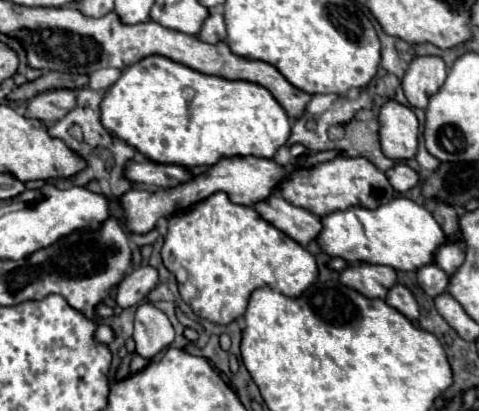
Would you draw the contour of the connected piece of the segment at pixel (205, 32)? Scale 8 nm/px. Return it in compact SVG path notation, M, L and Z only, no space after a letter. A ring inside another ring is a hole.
M210 11L210 15L204 19L200 33L196 35L200 41L206 43L218 43L226 39L226 27L224 27L224 19L218 11Z

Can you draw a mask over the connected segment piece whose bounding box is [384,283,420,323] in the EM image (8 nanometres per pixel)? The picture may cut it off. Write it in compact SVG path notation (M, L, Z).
M396 283L394 287L390 287L384 301L386 301L390 307L402 311L402 315L406 315L410 321L414 321L414 323L418 321L418 313L420 313L420 311L418 311L418 303L416 303L414 295L412 295L404 285Z

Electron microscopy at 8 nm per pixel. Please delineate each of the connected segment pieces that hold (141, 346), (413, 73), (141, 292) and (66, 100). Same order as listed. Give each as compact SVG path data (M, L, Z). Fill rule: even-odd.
M142 303L136 309L132 337L136 341L138 355L150 359L172 343L174 329L160 309L156 309L152 303Z
M414 57L402 79L402 89L408 103L412 107L426 109L426 99L442 87L442 79L446 79L446 65L440 57Z
M142 265L126 275L118 287L116 303L120 307L138 305L158 285L158 271L152 265Z
M56 89L56 91L48 91L32 97L28 101L24 115L30 119L38 119L46 127L50 127L58 119L62 119L68 111L72 111L74 103L76 103L76 91Z

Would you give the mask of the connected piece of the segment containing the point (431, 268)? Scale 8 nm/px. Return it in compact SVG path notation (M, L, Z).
M430 263L430 265L424 265L424 267L420 267L416 271L416 279L418 279L418 285L430 297L436 297L436 295L440 295L440 293L446 291L450 277L442 269L438 269L434 263Z

